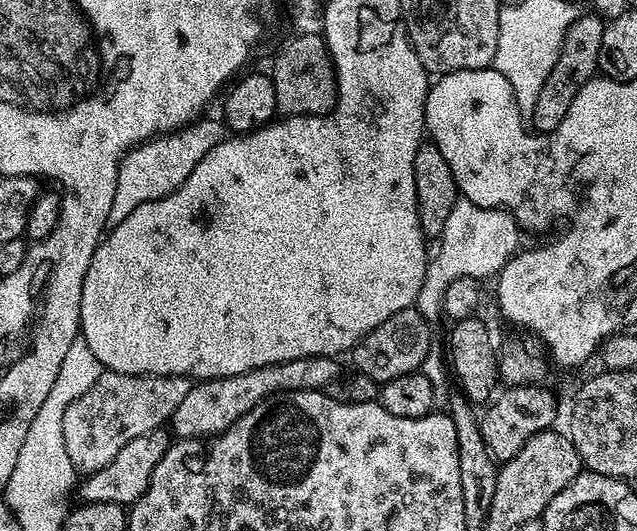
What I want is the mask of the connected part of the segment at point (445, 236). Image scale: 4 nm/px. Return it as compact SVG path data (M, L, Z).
M458 198L455 206L451 206L451 214L447 214L447 226L443 226L439 237L441 245L437 253L432 253L425 271L425 281L417 295L415 307L422 319L433 324L438 317L442 317L441 299L455 278L471 278L481 282L484 276L496 277L522 247L521 235L521 225L504 208L480 208L469 200Z

